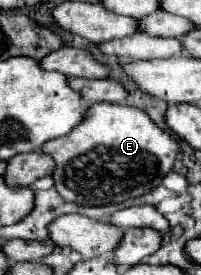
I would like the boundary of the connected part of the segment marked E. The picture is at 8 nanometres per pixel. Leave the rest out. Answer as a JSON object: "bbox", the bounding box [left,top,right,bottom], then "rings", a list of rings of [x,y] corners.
{"bbox":[41,103,179,205],"rings":[[[93,103],[87,117],[67,137],[47,141],[41,149],[55,161],[53,181],[57,193],[77,205],[117,205],[155,189],[171,171],[179,147],[177,141],[159,129],[147,113],[129,105]]]}

